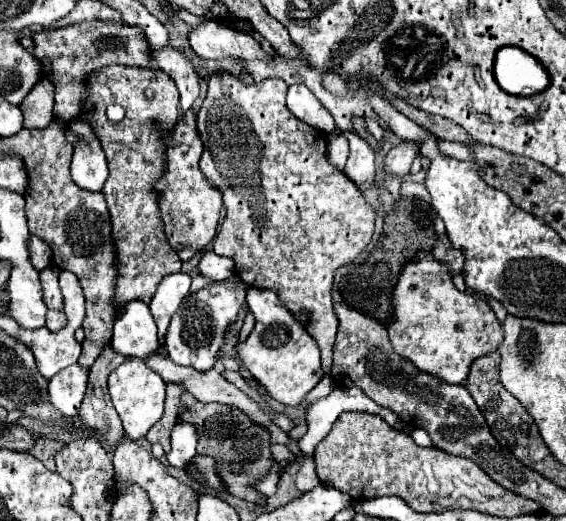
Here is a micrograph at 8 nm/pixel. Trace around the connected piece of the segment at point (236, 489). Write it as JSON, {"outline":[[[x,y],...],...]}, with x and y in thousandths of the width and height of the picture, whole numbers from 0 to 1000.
{"outline":[[[334,752],[320,760],[316,806],[337,810],[352,821],[348,871],[380,883],[380,906],[394,921],[401,948],[447,964],[468,960],[461,948],[454,948],[436,933],[440,925],[461,921],[479,894],[479,841],[465,818],[447,814],[422,783],[394,779],[394,775],[359,775],[345,768]]]}

